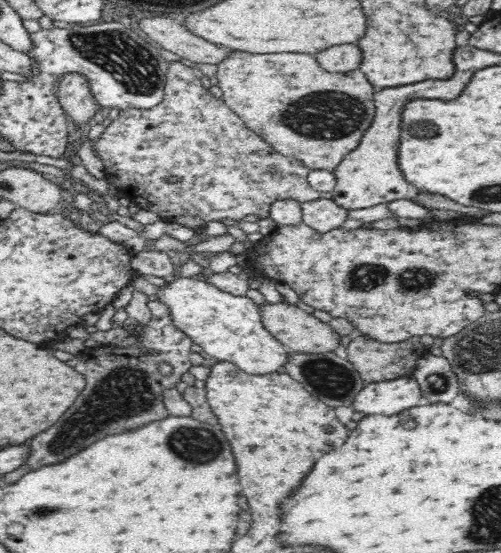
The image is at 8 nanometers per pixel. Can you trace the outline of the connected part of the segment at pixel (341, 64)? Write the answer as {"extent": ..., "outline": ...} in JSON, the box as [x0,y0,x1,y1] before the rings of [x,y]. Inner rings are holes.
{"extent":[315,44,361,72],"outline":[[[355,44],[331,46],[323,52],[316,52],[315,58],[327,72],[349,72],[361,64],[361,50]]]}

